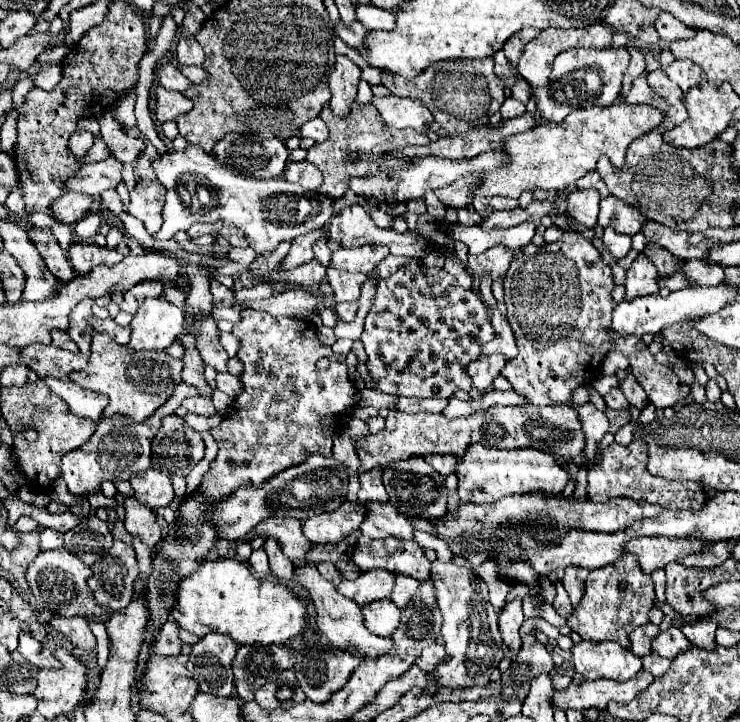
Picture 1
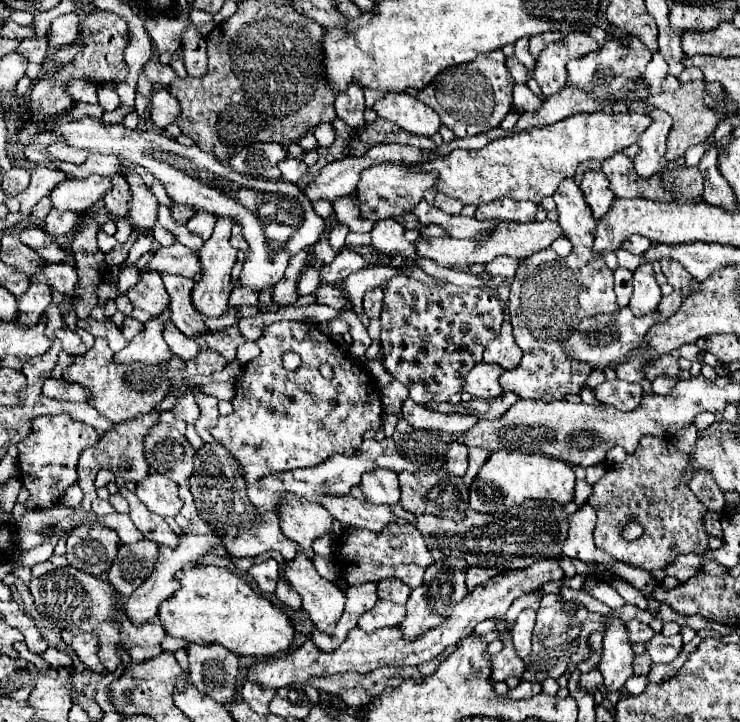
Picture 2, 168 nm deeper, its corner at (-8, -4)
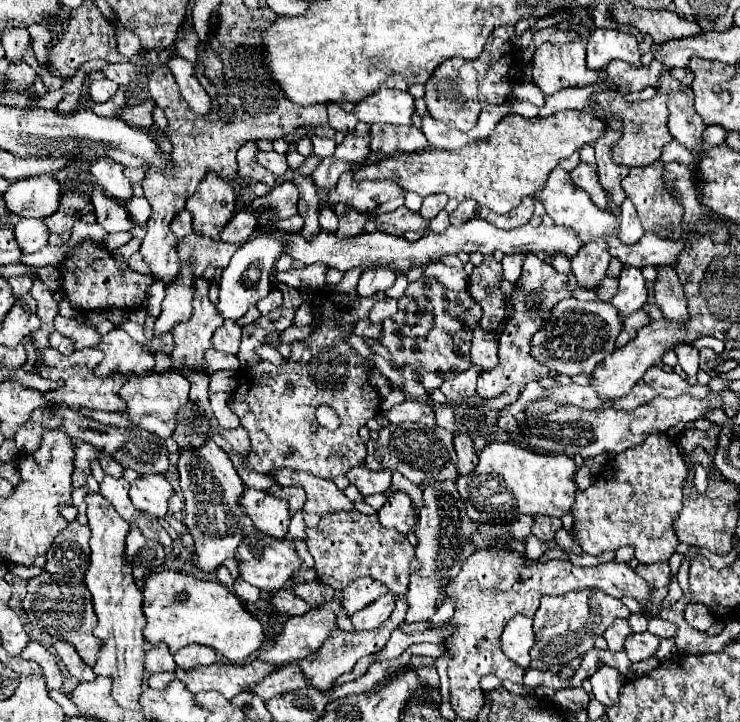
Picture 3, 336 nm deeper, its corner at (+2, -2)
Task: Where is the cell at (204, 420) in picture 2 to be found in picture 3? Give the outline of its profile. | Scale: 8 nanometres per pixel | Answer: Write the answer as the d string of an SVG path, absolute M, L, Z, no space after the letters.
M212 440L196 450L182 450L178 460L178 474L180 488L184 492L184 524L194 538L194 552L190 562L202 572L214 572L226 558L234 556L240 540L254 532L252 520L242 512L238 504L244 492L244 484L228 454Z

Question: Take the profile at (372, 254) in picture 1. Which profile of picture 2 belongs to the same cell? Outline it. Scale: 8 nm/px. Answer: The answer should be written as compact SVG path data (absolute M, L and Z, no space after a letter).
M342 250L330 264L324 264L320 270L320 282L322 284L340 284L344 282L350 274L368 268L368 260L364 260L360 254L356 252L348 252Z

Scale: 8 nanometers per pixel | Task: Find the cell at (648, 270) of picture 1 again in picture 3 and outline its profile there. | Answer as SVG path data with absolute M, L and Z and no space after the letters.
M624 266L618 282L620 282L618 294L612 298L612 304L618 310L618 314L622 314L622 318L626 318L646 304L646 298L648 298L646 280L644 280L640 268Z

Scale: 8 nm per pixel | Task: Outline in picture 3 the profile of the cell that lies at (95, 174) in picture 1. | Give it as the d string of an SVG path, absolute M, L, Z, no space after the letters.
M48 174L18 180L6 190L4 202L12 214L22 218L46 218L58 210L60 184Z

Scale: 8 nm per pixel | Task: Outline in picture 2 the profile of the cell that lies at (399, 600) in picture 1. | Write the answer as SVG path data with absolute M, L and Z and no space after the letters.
M382 580L382 582L378 582L380 600L392 600L392 602L404 606L408 596L410 596L410 592L412 590L402 580Z

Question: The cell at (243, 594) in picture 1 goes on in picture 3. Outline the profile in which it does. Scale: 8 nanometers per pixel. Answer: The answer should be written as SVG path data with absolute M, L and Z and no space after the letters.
M174 570L154 572L144 580L142 594L144 594L144 616L148 622L144 628L144 638L152 646L166 644L170 654L174 654L176 650L180 650L188 644L202 644L202 646L210 646L220 658L224 658L232 664L244 664L248 660L248 656L252 656L262 646L262 642L266 640L262 624L250 612L246 612L242 608L240 600L220 582L198 580L194 576L174 572Z

